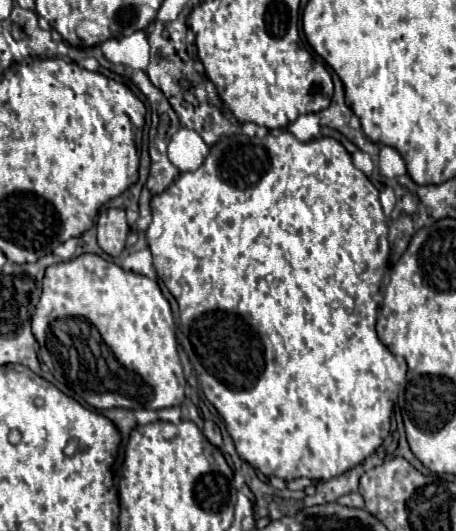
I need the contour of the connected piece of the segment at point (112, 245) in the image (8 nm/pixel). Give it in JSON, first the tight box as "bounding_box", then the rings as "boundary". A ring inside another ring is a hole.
{"bounding_box":[98,209,128,257],"boundary":[[[108,209],[98,217],[98,245],[110,257],[118,257],[126,245],[128,223],[124,209]]]}

